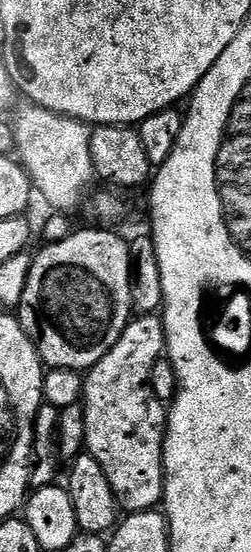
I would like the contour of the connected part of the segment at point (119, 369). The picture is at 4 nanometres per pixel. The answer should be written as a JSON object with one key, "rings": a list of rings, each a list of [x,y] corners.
{"rings":[[[157,314],[138,315],[131,318],[130,324],[124,329],[124,333],[120,337],[120,341],[116,341],[116,345],[112,345],[112,349],[100,360],[95,367],[85,372],[84,382],[82,385],[82,412],[84,413],[84,433],[86,434],[85,450],[92,457],[96,457],[96,461],[100,461],[100,465],[104,469],[104,473],[108,477],[108,481],[112,485],[114,496],[118,499],[118,506],[123,512],[133,513],[135,511],[152,511],[155,510],[163,502],[164,492],[166,489],[166,470],[164,469],[164,441],[166,440],[166,420],[168,418],[167,404],[162,403],[154,395],[154,390],[150,382],[152,381],[152,369],[156,365],[158,359],[163,358],[166,349],[166,331],[162,327],[161,318]]]}

